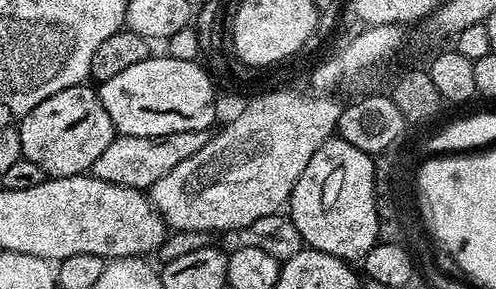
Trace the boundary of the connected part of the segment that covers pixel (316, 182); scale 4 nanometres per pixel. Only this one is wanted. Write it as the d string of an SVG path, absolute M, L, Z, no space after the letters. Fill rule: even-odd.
M338 136L328 137L327 142L321 143L314 147L313 160L309 160L309 164L305 168L305 172L301 172L301 176L295 179L295 187L289 199L289 217L292 224L296 228L298 237L312 250L322 250L329 256L337 256L344 260L362 260L367 253L374 248L375 243L379 239L379 214L377 203L377 189L375 180L376 159L370 158L368 151L364 147L356 144L354 141L340 138Z

